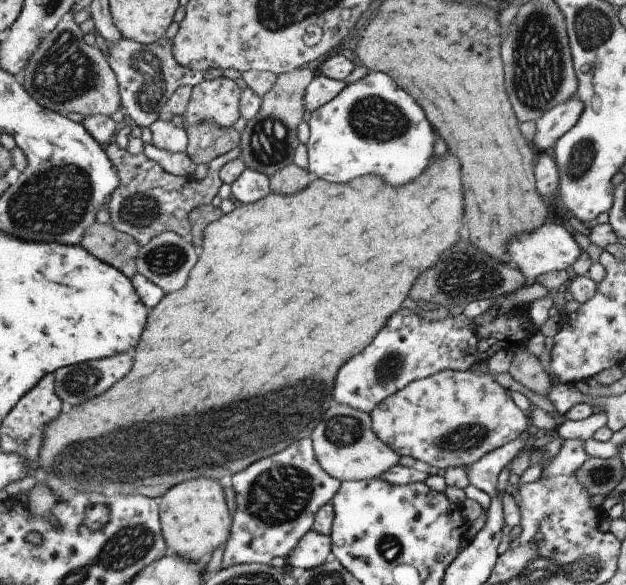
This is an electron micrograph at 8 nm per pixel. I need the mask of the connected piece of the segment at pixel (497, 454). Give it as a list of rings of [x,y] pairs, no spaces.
[[[527,431],[522,432],[515,440],[504,444],[497,450],[482,456],[477,462],[466,466],[466,480],[468,484],[487,494],[487,498],[494,498],[496,492],[497,476],[504,467],[504,464],[514,458],[516,454],[525,448],[527,441],[534,438],[543,438],[542,435],[535,433],[531,435]]]

